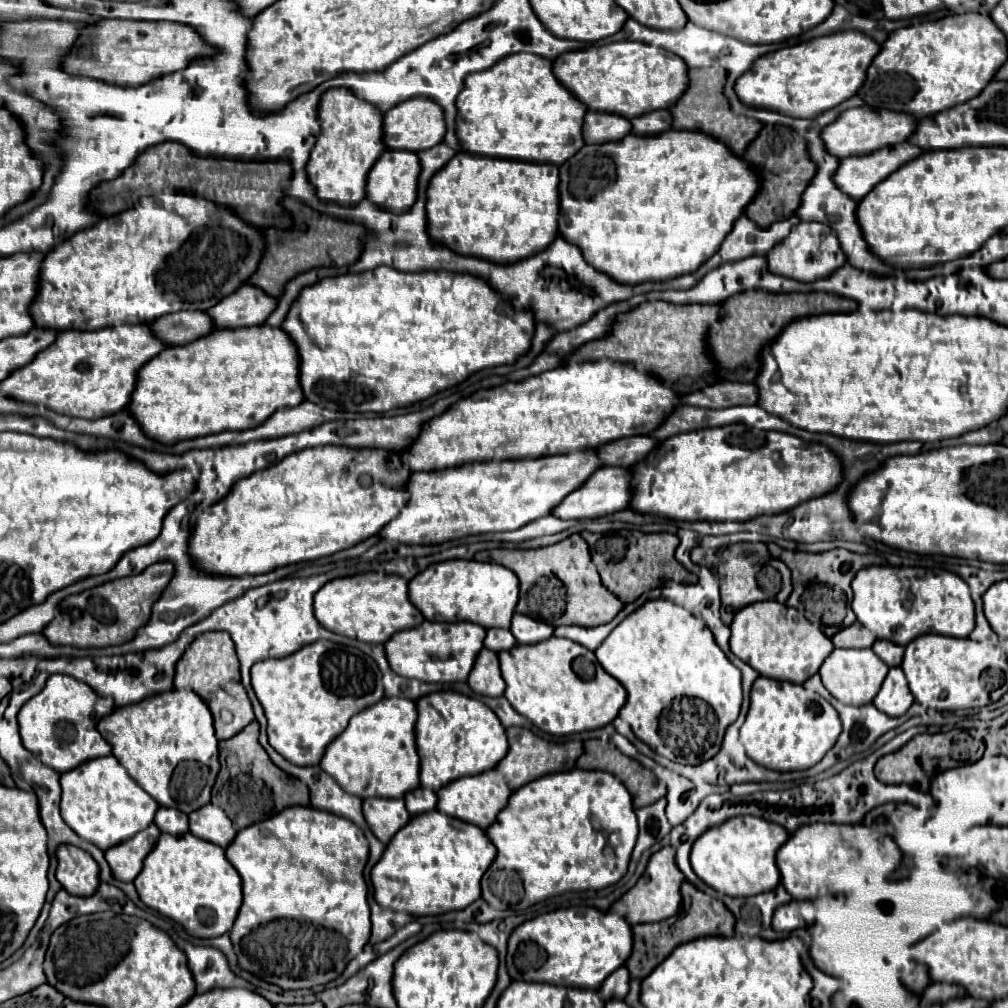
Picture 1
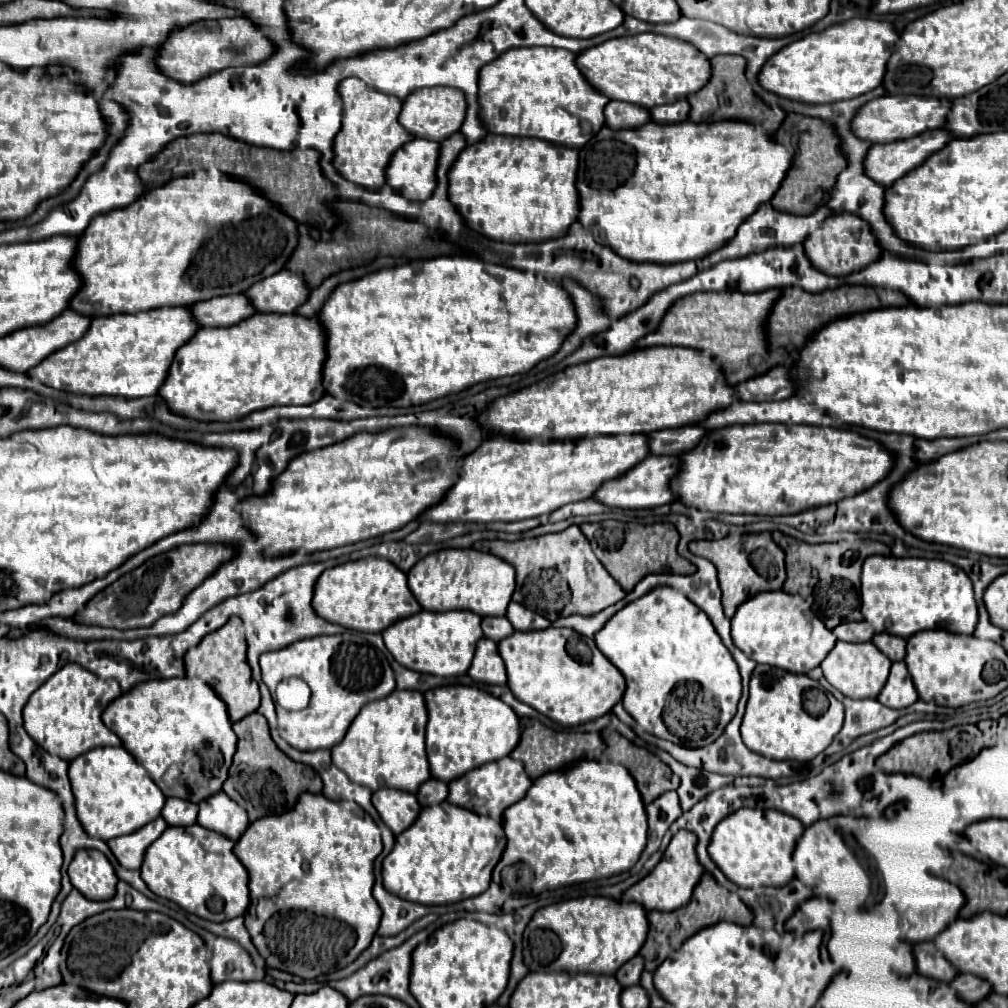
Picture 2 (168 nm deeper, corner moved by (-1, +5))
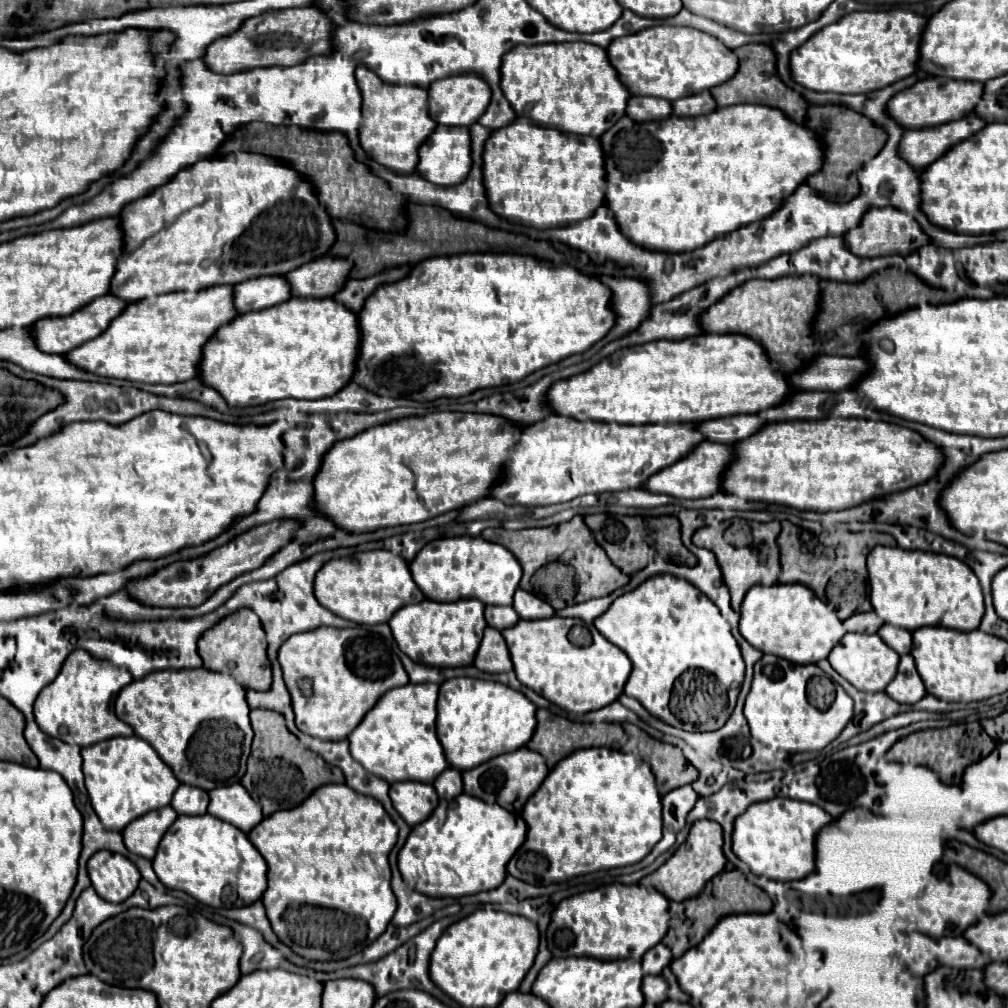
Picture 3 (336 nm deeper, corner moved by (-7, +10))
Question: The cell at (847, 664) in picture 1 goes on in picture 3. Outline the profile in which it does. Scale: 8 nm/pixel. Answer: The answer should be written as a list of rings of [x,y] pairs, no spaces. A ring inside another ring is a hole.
[[[850,632],[834,646],[828,660],[830,660],[832,668],[842,678],[846,678],[852,686],[856,686],[864,692],[878,692],[878,690],[884,690],[890,684],[890,680],[896,676],[900,656],[890,646],[886,646],[878,634]]]

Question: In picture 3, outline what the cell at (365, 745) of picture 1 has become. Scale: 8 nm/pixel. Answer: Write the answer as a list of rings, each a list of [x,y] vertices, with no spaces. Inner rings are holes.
[[[406,684],[400,688],[392,688],[386,692],[380,702],[364,716],[358,728],[348,736],[352,758],[358,760],[368,772],[380,776],[388,782],[396,780],[424,780],[434,782],[434,778],[448,768],[448,760],[444,756],[444,748],[436,736],[436,700],[438,700],[438,684]]]

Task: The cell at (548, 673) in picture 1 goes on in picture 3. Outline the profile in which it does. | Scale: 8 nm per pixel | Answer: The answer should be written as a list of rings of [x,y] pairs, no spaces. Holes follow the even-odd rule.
[[[578,618],[518,620],[512,628],[504,628],[502,636],[508,644],[518,680],[568,712],[586,714],[608,706],[618,700],[630,678],[630,658],[618,646],[612,646],[594,624]]]

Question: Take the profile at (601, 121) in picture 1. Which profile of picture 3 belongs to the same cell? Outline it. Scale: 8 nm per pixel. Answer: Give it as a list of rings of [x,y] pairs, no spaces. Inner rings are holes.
[[[632,96],[626,114],[632,116],[632,120],[664,120],[672,114],[672,102],[652,96]]]

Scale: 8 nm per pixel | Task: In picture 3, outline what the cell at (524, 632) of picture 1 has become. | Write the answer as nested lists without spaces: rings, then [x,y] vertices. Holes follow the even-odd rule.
[[[516,590],[514,594],[514,604],[520,618],[524,620],[534,620],[534,618],[550,618],[554,614],[552,606],[546,604],[542,598],[526,592],[526,590]]]

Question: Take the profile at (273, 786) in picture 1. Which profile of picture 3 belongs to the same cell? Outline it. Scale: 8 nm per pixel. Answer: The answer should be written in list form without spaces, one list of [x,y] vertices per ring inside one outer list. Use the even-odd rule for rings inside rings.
[[[252,710],[250,720],[256,736],[252,742],[252,754],[248,758],[248,772],[244,774],[242,784],[262,806],[264,816],[270,816],[282,808],[296,808],[324,784],[344,782],[340,768],[328,766],[318,754],[304,748],[300,740],[292,732],[288,732],[282,714],[276,714],[274,710]]]

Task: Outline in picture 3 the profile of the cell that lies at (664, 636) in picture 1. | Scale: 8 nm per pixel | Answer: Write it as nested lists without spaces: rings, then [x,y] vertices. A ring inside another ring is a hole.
[[[670,574],[652,576],[632,592],[618,596],[610,608],[594,620],[594,626],[606,640],[622,648],[632,660],[632,674],[626,682],[624,692],[636,698],[650,714],[674,728],[688,732],[710,732],[728,720],[744,680],[744,658],[718,606],[696,586]],[[688,670],[700,670],[700,674],[686,674],[686,680],[678,682]]]

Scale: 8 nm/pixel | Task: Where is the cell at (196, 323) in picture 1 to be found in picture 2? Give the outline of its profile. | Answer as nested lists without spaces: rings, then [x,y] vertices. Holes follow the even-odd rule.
[[[242,295],[198,301],[190,305],[190,313],[200,327],[228,327],[252,315],[250,305],[246,305],[246,297]]]

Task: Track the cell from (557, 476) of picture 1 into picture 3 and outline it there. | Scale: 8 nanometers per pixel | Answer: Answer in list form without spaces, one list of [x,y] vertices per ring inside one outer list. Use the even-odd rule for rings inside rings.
[[[554,414],[522,430],[510,450],[508,478],[492,488],[490,496],[508,506],[548,506],[570,502],[584,494],[640,488],[652,474],[676,464],[704,440],[696,424],[580,422]]]

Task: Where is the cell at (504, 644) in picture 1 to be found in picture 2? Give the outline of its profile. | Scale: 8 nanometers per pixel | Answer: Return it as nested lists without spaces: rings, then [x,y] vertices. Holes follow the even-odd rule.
[[[484,617],[482,619],[482,631],[484,631],[484,637],[488,637],[496,643],[514,633],[514,629],[506,617]]]

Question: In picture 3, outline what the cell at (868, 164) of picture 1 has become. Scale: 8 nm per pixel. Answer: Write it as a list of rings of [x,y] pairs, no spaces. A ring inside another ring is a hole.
[[[970,112],[968,118],[960,118],[954,122],[922,130],[908,130],[904,134],[904,156],[908,156],[908,162],[914,168],[924,170],[944,152],[948,152],[954,144],[974,136],[984,126],[986,122],[980,120],[976,112]]]

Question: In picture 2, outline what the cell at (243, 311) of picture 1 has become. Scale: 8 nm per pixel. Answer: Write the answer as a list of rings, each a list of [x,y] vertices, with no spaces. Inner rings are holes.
[[[282,269],[280,273],[254,283],[244,295],[256,313],[294,313],[308,297],[308,287],[298,273]]]

